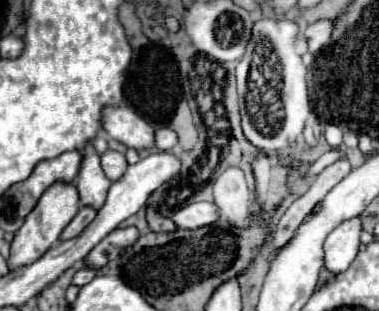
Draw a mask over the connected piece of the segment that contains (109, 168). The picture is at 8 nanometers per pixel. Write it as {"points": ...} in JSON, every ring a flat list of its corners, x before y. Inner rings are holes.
{"points":[[107,150,107,152,101,156,101,168,103,168,105,176,115,182,115,180,119,180,119,178,125,174,125,170,129,168,129,164,127,164,127,160,125,160,125,154]]}

